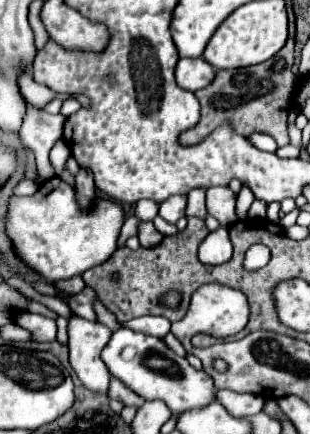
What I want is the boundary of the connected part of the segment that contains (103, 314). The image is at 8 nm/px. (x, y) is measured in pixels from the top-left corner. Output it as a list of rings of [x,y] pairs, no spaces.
[[[96,301],[96,315],[98,315],[98,321],[100,321],[102,325],[106,325],[110,331],[116,331],[116,329],[122,327],[122,325],[114,319],[114,315],[112,315],[100,301]]]

